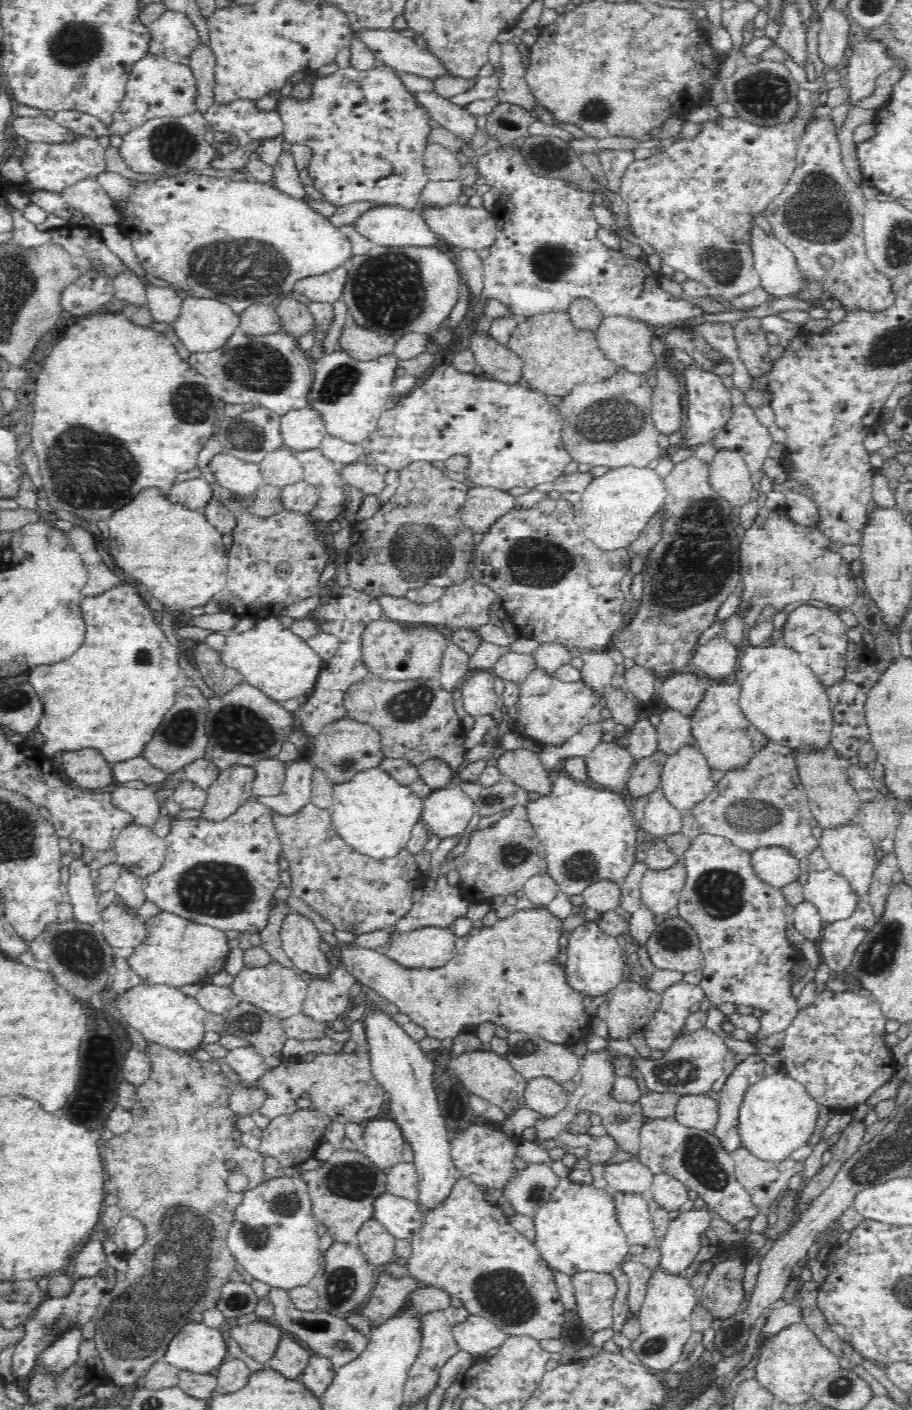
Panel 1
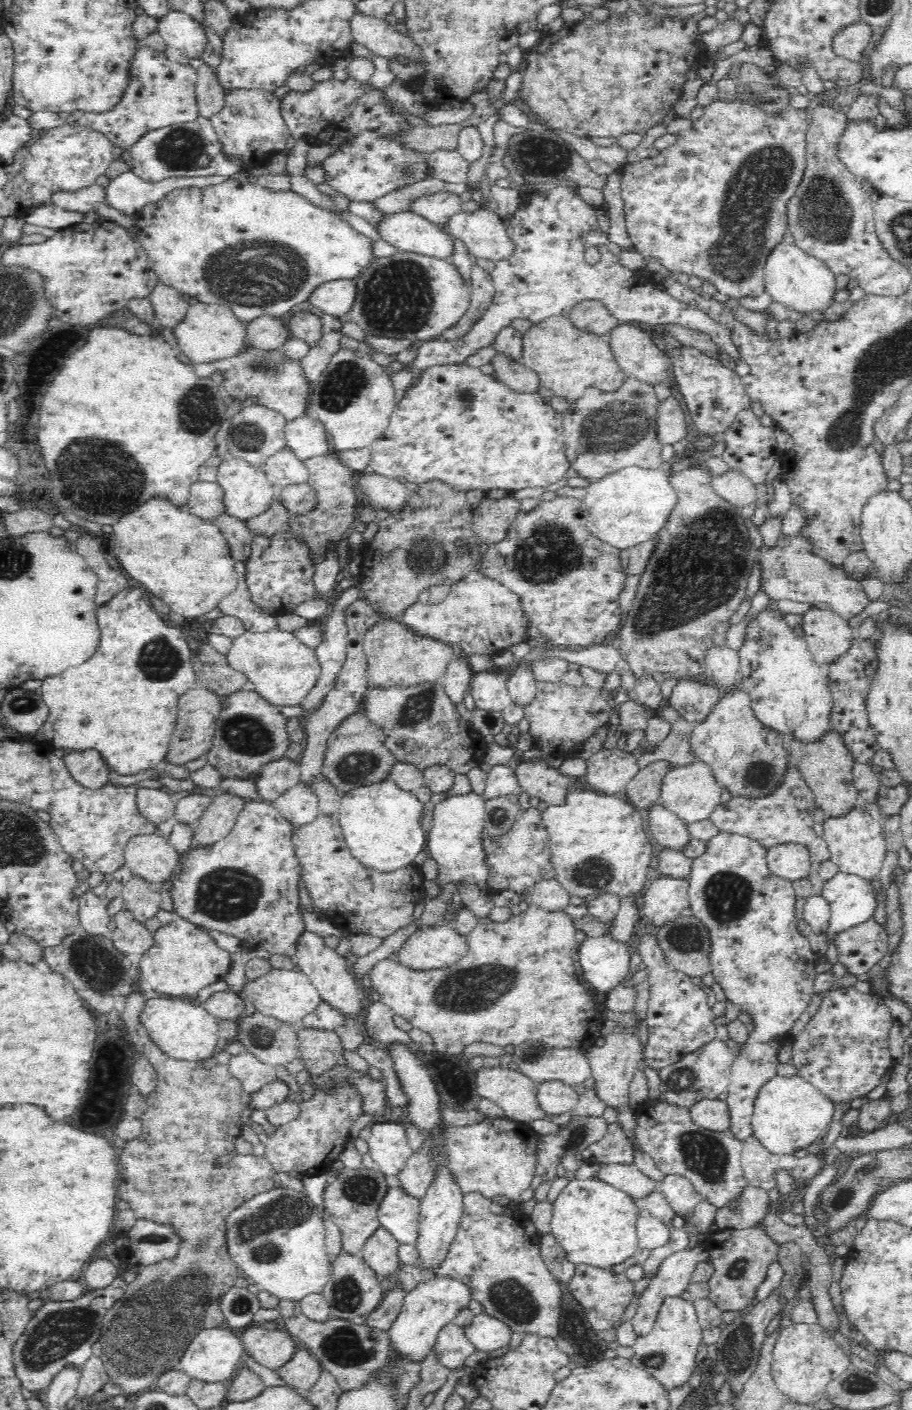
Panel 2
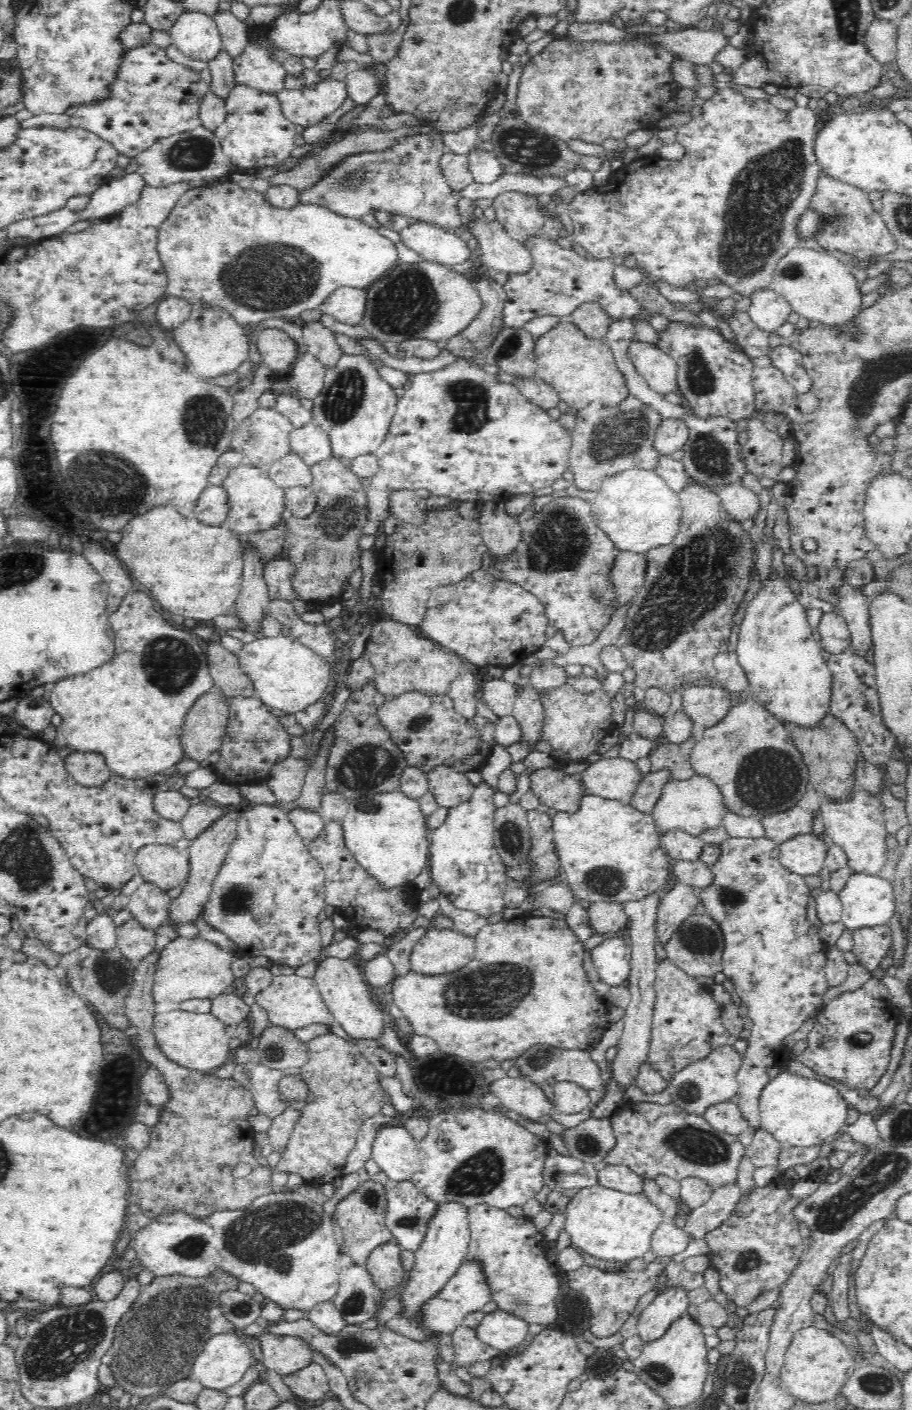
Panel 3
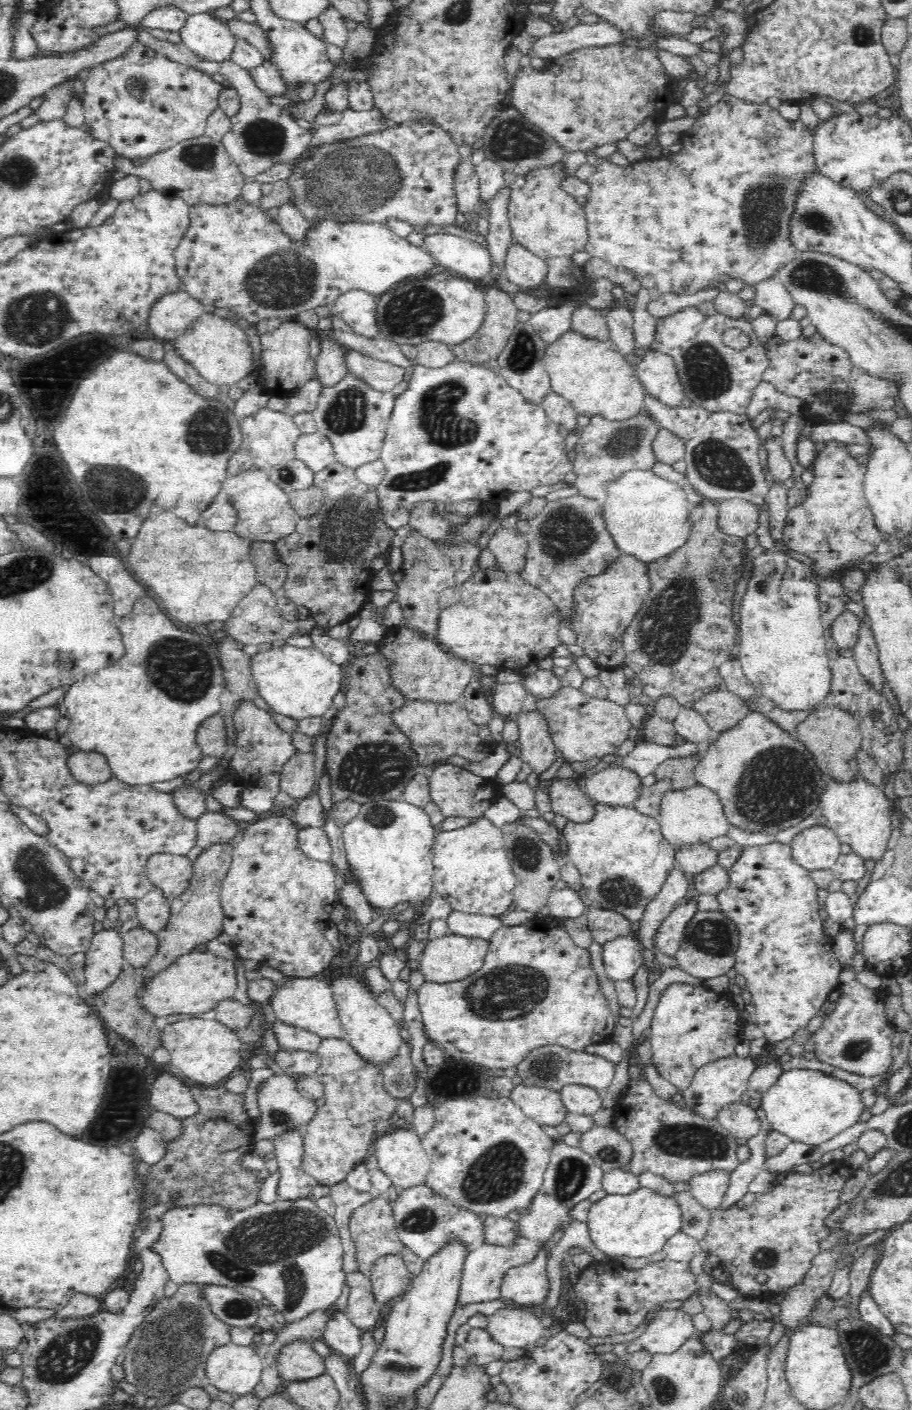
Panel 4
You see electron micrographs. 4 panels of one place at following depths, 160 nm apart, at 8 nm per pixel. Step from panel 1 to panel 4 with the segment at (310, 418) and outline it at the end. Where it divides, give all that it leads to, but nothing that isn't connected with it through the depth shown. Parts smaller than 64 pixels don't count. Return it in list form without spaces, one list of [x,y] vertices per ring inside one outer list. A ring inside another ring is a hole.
[[[320,431],[300,433],[294,443],[295,456],[302,460],[313,472],[323,470],[334,462],[333,444]]]

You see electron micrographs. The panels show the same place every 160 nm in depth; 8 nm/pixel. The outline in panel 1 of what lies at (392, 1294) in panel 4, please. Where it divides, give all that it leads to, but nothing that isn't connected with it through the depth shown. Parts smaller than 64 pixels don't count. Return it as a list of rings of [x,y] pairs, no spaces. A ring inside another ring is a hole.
[[[376,1218],[366,1220],[358,1229],[355,1239],[372,1266],[383,1265],[396,1259],[393,1253],[396,1239]]]

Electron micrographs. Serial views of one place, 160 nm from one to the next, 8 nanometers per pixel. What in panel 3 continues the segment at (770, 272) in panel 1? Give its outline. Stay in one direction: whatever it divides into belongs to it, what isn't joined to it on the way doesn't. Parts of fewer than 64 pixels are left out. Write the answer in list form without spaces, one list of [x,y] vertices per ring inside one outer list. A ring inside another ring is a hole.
[[[797,246],[778,260],[770,288],[800,317],[822,324],[846,324],[860,312],[863,296],[858,279],[848,269],[830,254]]]

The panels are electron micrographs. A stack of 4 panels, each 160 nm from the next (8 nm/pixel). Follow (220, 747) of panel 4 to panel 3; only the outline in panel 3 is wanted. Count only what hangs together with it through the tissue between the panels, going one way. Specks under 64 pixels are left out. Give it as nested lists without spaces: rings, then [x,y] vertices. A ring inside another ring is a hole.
[[[210,692],[198,696],[182,722],[180,745],[184,758],[206,760],[222,746],[228,726],[229,706],[223,696]]]

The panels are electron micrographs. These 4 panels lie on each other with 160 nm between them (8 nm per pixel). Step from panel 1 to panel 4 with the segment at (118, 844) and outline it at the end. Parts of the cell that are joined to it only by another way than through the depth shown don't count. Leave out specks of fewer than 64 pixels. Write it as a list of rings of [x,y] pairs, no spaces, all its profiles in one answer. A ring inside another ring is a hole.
[[[169,852],[152,853],[144,867],[147,879],[158,887],[167,899],[186,890],[193,873],[193,862],[186,855]]]

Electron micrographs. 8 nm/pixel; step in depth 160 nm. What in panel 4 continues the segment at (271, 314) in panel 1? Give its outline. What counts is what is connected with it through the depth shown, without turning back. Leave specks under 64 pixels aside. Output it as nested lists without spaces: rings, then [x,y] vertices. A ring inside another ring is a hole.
[[[284,322],[276,330],[261,335],[261,368],[259,382],[264,383],[270,393],[290,394],[302,388],[302,383],[312,376],[317,377],[316,360],[310,357],[310,341],[314,335],[306,328]]]

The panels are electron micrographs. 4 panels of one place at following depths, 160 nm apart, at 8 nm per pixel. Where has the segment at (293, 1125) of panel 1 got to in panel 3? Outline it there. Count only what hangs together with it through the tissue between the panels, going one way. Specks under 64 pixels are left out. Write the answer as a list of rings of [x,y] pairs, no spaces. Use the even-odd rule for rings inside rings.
[[[333,1032],[315,1036],[306,1042],[307,1061],[300,1067],[299,1076],[307,1086],[308,1093],[314,1094],[314,1101],[303,1106],[286,1146],[280,1153],[276,1171],[299,1175],[303,1180],[316,1180],[320,1183],[332,1183],[342,1176],[342,1168],[346,1164],[346,1154],[350,1154],[356,1146],[361,1124],[370,1117],[381,1114],[381,1109],[390,1099],[377,1085],[378,1072],[362,1055],[358,1046],[346,1041]]]

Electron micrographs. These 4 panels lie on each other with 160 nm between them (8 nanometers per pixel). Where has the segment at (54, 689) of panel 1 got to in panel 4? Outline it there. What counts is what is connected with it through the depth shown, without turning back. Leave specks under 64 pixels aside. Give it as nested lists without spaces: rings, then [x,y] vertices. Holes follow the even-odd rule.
[[[148,594],[137,598],[132,605],[131,611],[124,616],[118,618],[118,630],[122,636],[125,646],[124,656],[120,660],[120,664],[104,668],[100,672],[96,672],[90,678],[82,678],[76,680],[74,684],[68,686],[62,704],[66,706],[67,713],[70,717],[70,725],[65,734],[68,734],[71,742],[71,750],[92,751],[103,754],[110,765],[113,776],[118,780],[122,780],[128,784],[135,785],[151,785],[154,782],[164,782],[172,780],[180,776],[189,774],[197,768],[198,761],[203,757],[200,747],[196,745],[196,728],[200,726],[202,720],[206,720],[207,716],[221,711],[219,697],[225,688],[224,674],[222,666],[219,664],[216,640],[214,642],[206,642],[203,635],[196,632],[188,632],[188,628],[184,628],[184,632],[180,630],[172,621],[168,620],[168,616],[164,616],[162,611],[156,606],[156,602],[152,598],[148,598]]]

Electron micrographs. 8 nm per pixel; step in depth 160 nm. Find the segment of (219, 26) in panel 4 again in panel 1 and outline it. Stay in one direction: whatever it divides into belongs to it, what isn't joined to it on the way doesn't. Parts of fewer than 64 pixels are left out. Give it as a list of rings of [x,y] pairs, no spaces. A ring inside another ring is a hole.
[[[166,8],[148,25],[148,33],[164,46],[166,60],[179,63],[180,59],[199,44],[199,34],[194,23],[184,12]]]

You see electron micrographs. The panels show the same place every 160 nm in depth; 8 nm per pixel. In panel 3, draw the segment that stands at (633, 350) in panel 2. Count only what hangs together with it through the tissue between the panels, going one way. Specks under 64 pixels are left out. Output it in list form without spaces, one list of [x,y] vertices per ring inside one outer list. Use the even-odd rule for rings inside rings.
[[[634,338],[628,343],[627,355],[653,391],[661,395],[678,392],[677,362],[655,343]]]

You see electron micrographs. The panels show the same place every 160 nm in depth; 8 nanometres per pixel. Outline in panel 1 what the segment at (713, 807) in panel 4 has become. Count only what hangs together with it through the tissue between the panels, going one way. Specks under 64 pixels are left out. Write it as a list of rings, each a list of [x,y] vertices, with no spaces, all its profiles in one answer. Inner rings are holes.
[[[682,745],[666,758],[660,774],[660,788],[672,806],[691,813],[694,806],[707,798],[714,788],[711,771],[706,757],[696,745]]]

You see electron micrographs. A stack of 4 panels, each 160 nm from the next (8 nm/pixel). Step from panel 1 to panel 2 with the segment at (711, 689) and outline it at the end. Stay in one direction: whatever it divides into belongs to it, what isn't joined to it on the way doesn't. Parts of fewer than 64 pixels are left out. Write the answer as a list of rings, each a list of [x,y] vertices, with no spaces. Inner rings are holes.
[[[738,686],[721,689],[721,695],[706,720],[693,724],[692,753],[710,765],[716,780],[732,796],[762,796],[778,784],[790,757],[783,747],[784,736],[774,733],[754,718],[750,697]]]

